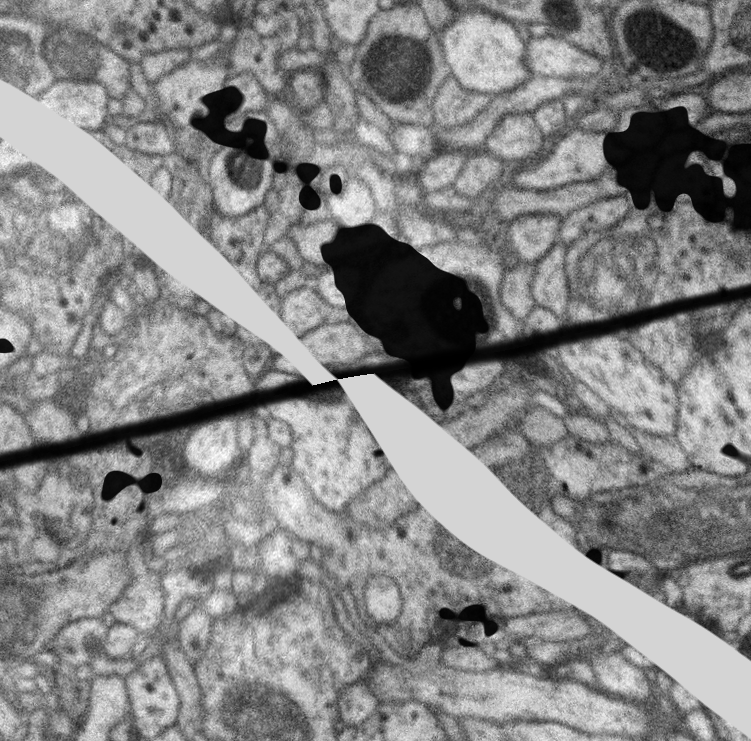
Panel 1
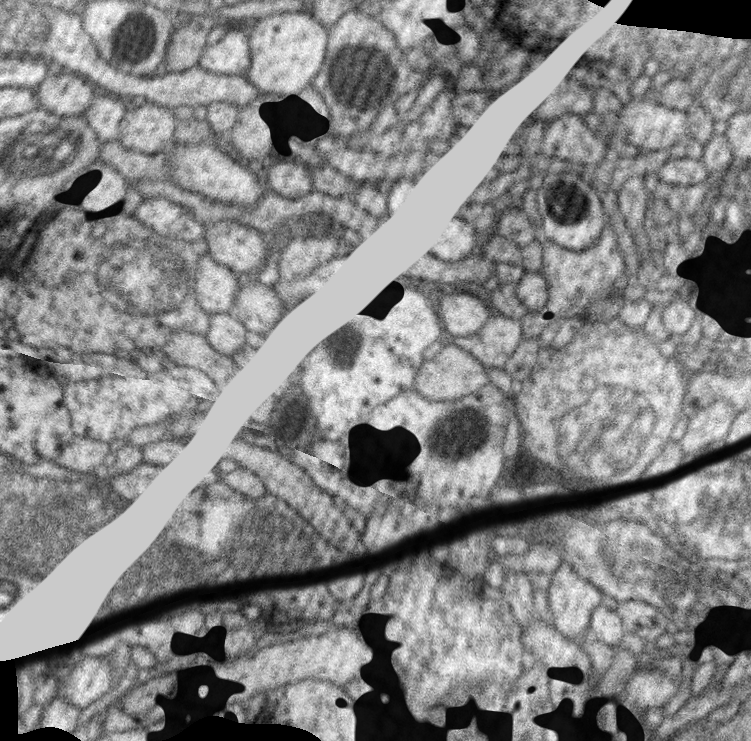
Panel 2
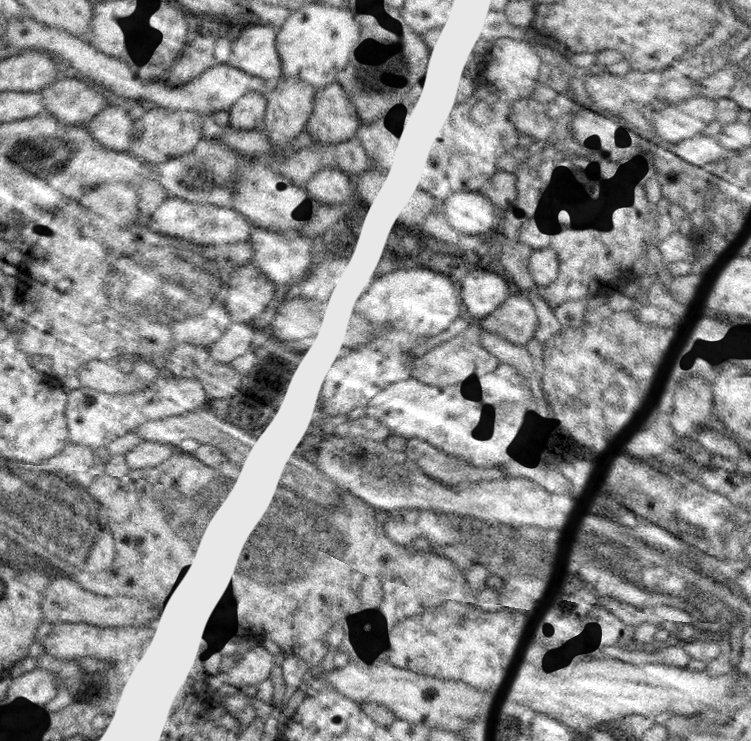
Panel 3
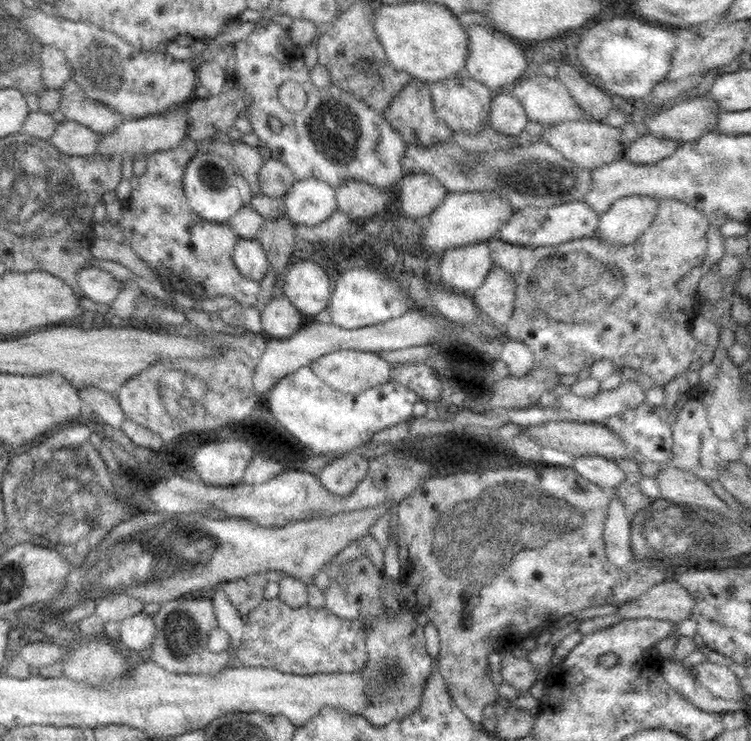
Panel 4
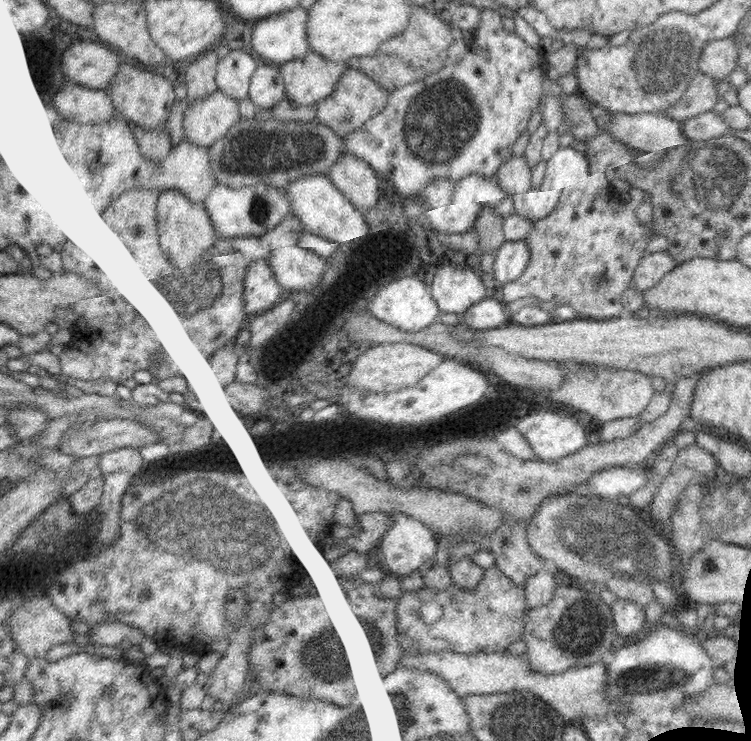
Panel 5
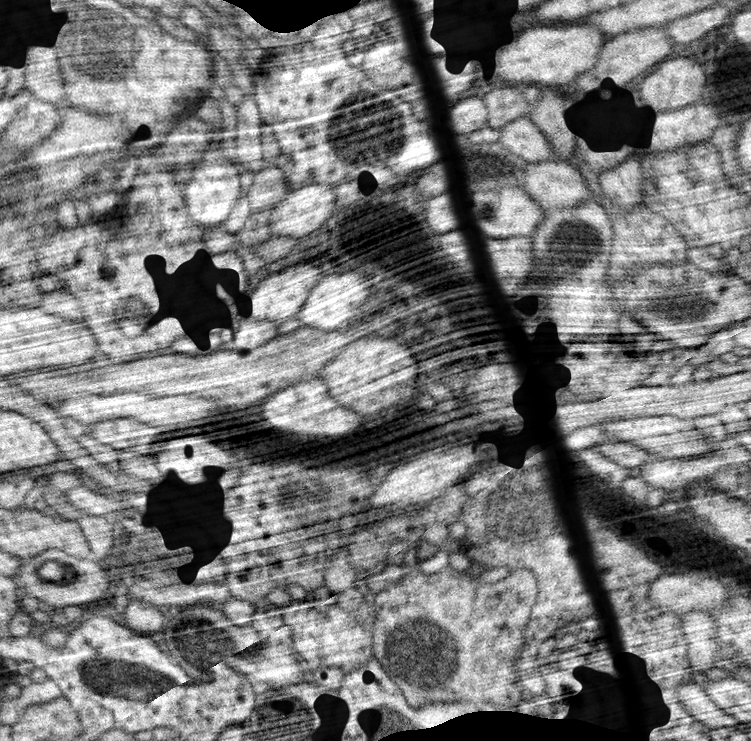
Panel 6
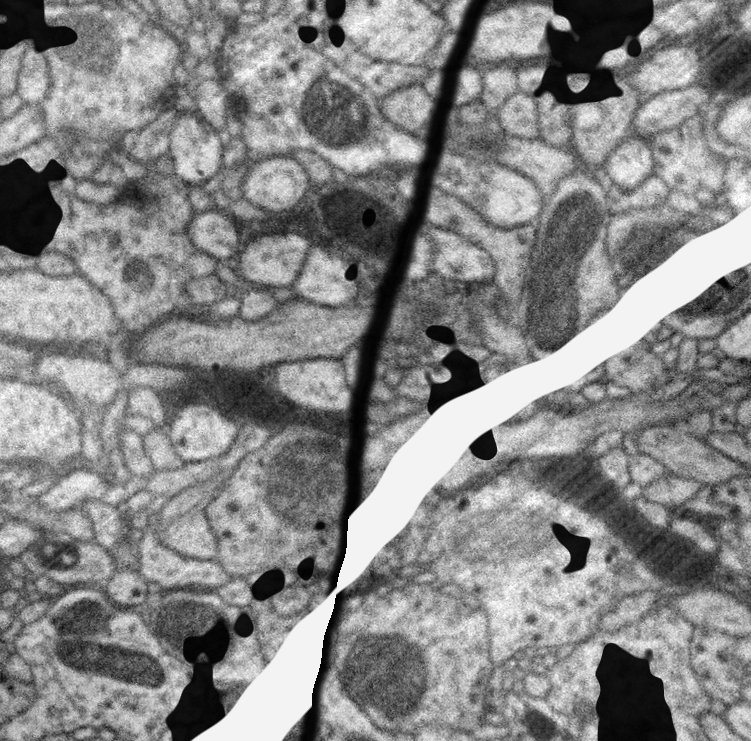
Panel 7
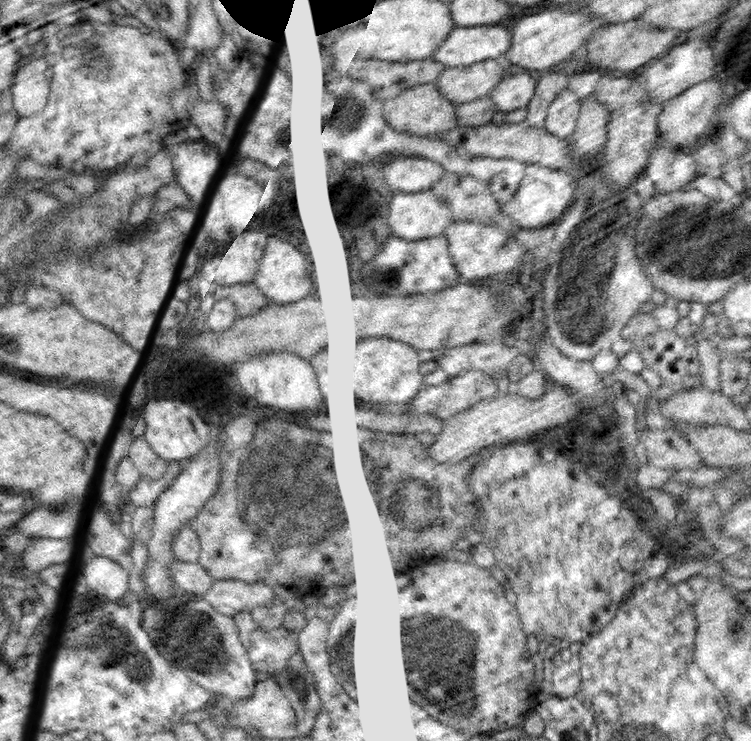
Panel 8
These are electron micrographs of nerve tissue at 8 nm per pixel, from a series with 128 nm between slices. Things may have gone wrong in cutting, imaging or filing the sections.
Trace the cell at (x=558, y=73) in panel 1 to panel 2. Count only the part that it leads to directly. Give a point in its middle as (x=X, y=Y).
(x=232, y=55)

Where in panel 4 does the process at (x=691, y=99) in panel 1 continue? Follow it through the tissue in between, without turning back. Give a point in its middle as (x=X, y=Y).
(x=649, y=150)

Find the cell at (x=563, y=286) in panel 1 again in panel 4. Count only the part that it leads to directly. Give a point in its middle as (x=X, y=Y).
(x=495, y=300)

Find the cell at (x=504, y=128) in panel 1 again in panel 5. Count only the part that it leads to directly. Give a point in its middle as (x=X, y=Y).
(x=308, y=81)

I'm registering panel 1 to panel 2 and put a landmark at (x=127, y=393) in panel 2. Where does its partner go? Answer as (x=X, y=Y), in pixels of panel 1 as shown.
(x=619, y=372)

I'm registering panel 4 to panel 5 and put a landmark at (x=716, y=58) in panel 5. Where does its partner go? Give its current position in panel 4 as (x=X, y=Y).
(x=43, y=65)

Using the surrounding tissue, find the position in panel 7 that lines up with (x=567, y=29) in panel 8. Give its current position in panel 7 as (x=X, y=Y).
(x=511, y=29)

